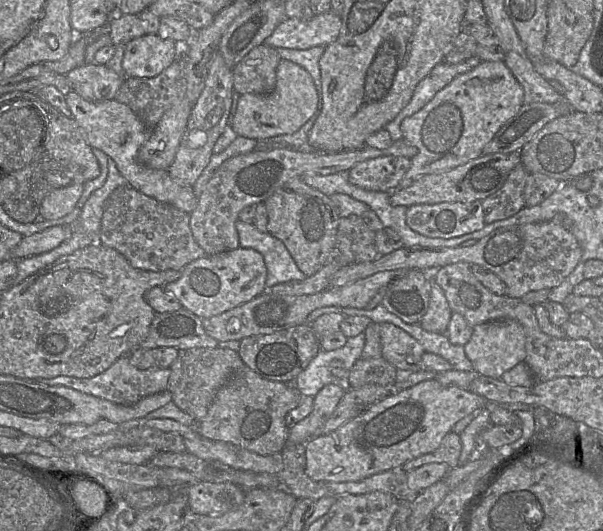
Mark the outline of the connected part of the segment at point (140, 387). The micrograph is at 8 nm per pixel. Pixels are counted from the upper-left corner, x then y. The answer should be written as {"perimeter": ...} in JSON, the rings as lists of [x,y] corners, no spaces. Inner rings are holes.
{"perimeter":[[[122,356],[104,372],[92,378],[75,378],[69,376],[57,376],[49,379],[32,379],[50,386],[65,386],[74,390],[108,400],[115,404],[129,406],[141,399],[168,389],[170,368],[152,368],[141,370],[134,367],[129,356]]]}

